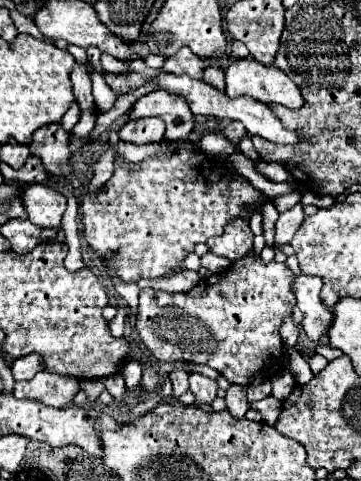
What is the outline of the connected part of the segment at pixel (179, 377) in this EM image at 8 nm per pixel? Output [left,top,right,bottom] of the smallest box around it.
[168,368,188,398]

